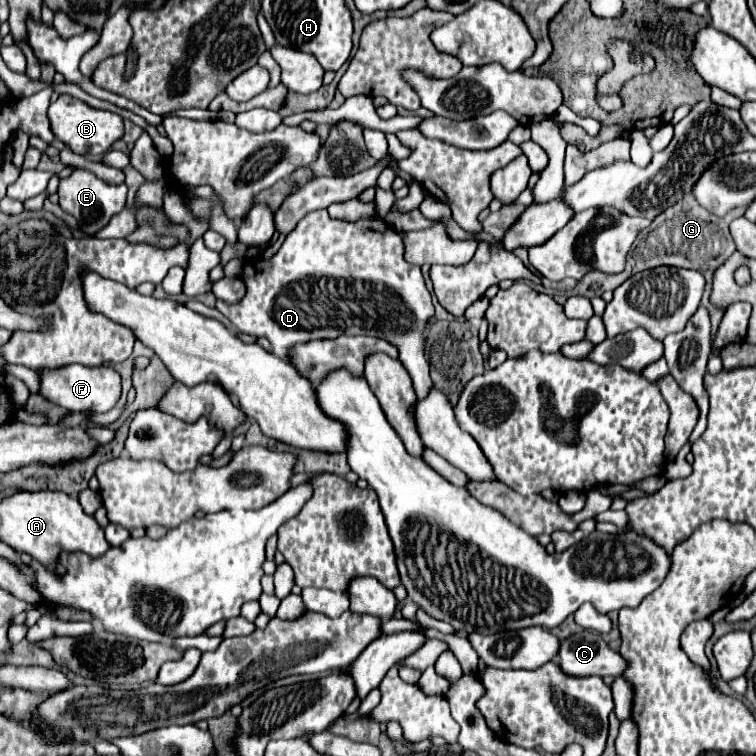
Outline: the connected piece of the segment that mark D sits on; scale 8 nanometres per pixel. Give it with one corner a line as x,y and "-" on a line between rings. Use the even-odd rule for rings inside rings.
318,209
308,213
292,233
284,239
282,247
272,259
250,259
244,263
242,281
246,283
246,297
236,305
216,300
215,307
222,314
228,311
228,319
242,333
254,337
266,337
272,343
276,355
284,357
288,349
298,343
306,343
312,339
334,339
344,333
348,335
372,335
386,339
396,345
400,351
400,361
410,373
414,381
414,389
420,399
434,389
432,379
428,375
428,361
424,357
424,325
426,319
434,315
434,305
430,293
424,285
424,277
418,265
410,265
404,261
404,247
398,233
388,227
384,221
362,219
356,223
332,219
326,209

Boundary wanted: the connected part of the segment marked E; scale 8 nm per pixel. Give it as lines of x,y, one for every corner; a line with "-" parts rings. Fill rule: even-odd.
76,169
70,177
60,179
60,187
58,187
58,197
60,197
60,207
62,211
74,215
74,219
80,225
80,231
86,235
96,233
98,229
102,229
112,215
120,213
126,205
126,185
108,185
106,181
98,179
94,173
84,171
84,169

